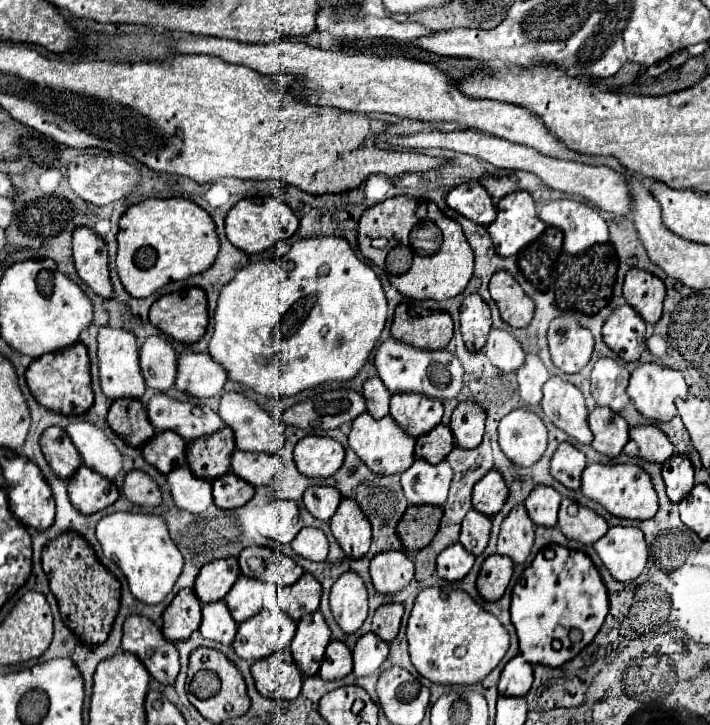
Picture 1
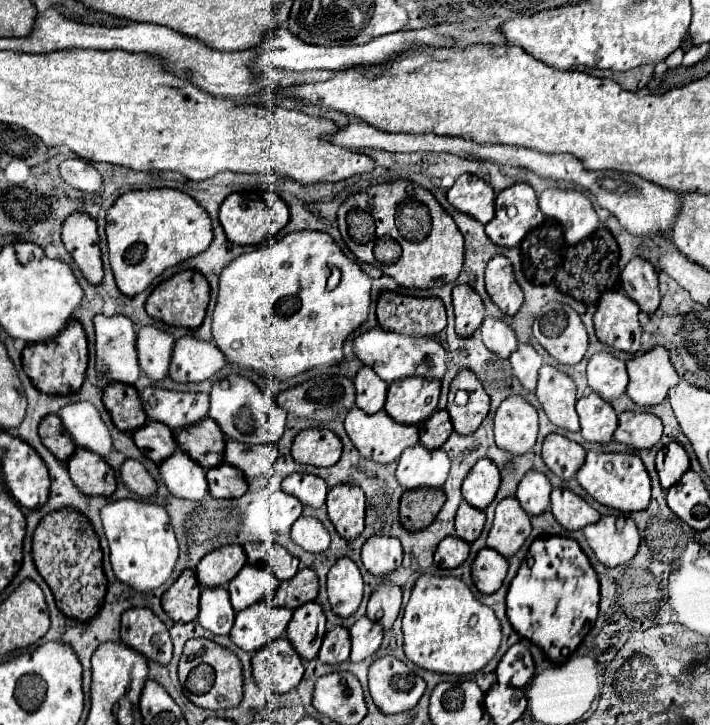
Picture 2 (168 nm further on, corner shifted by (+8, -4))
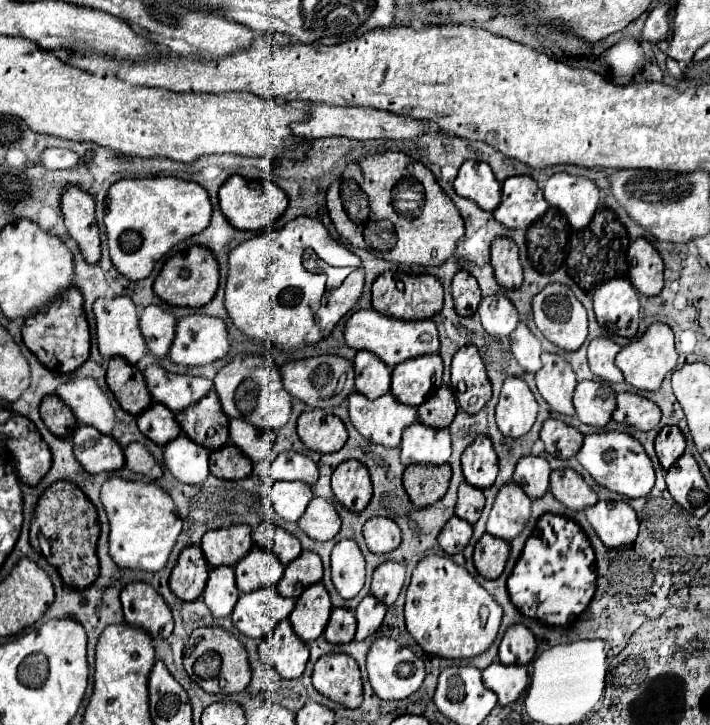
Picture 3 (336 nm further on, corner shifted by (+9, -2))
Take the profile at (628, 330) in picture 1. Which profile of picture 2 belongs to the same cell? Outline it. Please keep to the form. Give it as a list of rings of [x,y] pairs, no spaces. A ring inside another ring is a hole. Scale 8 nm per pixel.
[[[619,290],[603,292],[595,312],[597,338],[625,352],[637,352],[641,344],[641,326],[637,320],[639,306]]]

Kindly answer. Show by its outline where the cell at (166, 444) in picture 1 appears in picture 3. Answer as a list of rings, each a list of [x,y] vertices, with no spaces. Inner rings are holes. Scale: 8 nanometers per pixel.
[[[152,404],[148,410],[144,410],[144,414],[138,418],[138,426],[140,432],[158,446],[166,446],[180,436],[180,426],[176,424],[174,414],[162,404]]]

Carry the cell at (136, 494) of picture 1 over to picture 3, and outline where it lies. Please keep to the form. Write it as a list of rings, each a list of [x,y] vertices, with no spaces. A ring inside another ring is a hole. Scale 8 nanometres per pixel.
[[[132,442],[130,446],[124,448],[124,458],[126,458],[126,466],[134,474],[142,474],[148,480],[158,480],[162,476],[162,468],[156,464],[152,454],[138,442]]]

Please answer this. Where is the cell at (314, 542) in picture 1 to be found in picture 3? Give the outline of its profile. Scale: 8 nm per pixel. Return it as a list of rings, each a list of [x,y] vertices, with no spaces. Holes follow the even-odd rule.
[[[312,498],[304,516],[298,520],[298,526],[312,540],[332,540],[340,530],[340,518],[334,510],[332,500]]]

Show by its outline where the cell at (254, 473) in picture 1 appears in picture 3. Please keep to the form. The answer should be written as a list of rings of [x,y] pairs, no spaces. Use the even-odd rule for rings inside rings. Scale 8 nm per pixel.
[[[240,418],[230,420],[230,442],[238,450],[242,450],[252,460],[252,464],[260,464],[268,458],[274,440],[276,440],[274,430],[256,430]]]

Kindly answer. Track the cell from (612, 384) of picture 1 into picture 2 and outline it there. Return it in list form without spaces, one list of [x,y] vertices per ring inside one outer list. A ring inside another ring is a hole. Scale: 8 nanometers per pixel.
[[[597,352],[587,364],[587,380],[591,390],[601,394],[603,400],[613,400],[627,388],[625,362],[611,352]]]

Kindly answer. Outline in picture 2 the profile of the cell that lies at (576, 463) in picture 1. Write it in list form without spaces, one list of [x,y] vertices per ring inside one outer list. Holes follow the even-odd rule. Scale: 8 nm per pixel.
[[[547,434],[543,440],[543,460],[557,476],[561,476],[563,480],[569,480],[583,464],[585,450],[581,444],[565,436]]]

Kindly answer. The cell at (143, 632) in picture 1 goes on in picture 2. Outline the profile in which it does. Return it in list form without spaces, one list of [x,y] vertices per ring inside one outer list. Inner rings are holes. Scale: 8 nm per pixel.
[[[143,606],[123,612],[121,642],[159,664],[169,664],[173,654],[167,626],[149,608]]]

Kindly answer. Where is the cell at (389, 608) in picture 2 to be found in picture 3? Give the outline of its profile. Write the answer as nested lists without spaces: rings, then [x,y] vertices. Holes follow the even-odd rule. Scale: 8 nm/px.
[[[398,562],[380,564],[372,576],[372,590],[374,598],[380,598],[386,606],[392,606],[402,590],[404,584],[404,566]]]

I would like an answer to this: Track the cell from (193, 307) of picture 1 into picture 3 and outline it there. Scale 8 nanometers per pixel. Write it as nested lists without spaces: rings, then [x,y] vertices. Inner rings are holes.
[[[192,246],[192,250],[188,250],[186,254],[172,256],[164,264],[154,282],[154,294],[170,306],[202,308],[214,298],[216,290],[218,290],[218,262],[212,256],[212,252],[208,252],[208,248],[202,246]]]

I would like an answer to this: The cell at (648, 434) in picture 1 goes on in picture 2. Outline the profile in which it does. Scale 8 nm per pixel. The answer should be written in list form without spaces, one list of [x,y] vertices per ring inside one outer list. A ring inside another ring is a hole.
[[[621,412],[615,440],[635,448],[651,448],[661,440],[661,420],[649,412]]]

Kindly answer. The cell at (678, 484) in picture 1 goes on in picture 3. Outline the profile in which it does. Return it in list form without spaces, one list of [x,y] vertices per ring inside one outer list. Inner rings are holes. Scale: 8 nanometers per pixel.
[[[664,426],[656,436],[656,454],[664,470],[670,470],[676,458],[684,454],[686,440],[678,426]]]

